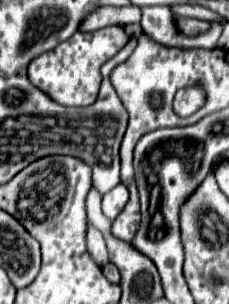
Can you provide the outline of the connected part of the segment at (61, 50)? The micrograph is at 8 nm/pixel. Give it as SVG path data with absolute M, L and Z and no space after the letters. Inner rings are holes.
M120 25L104 27L98 31L78 31L68 41L62 41L56 49L43 53L31 61L28 65L28 77L30 81L40 87L44 93L48 93L54 101L68 107L85 107L96 99L96 91L100 89L102 75L100 67L104 61L108 61L112 55L116 55L126 43L128 35Z

